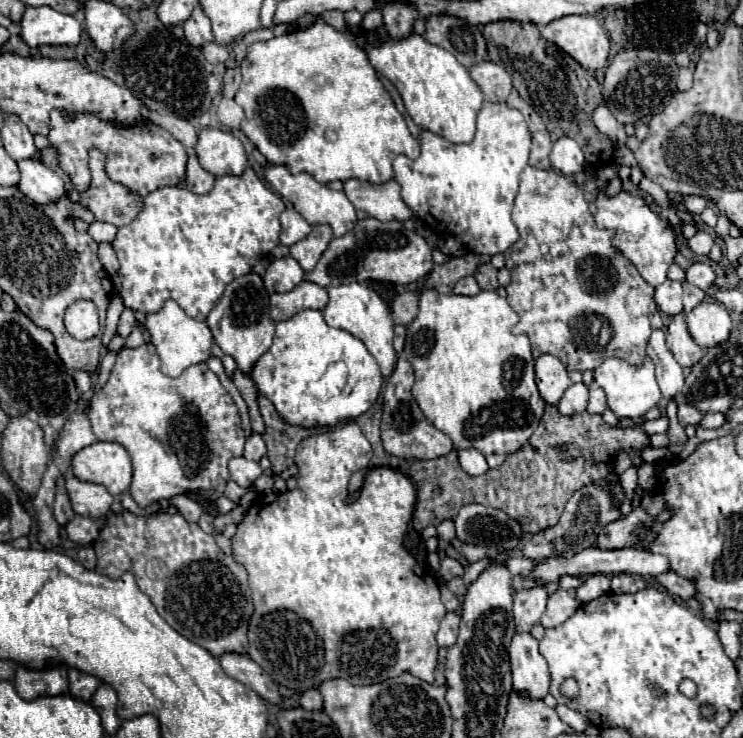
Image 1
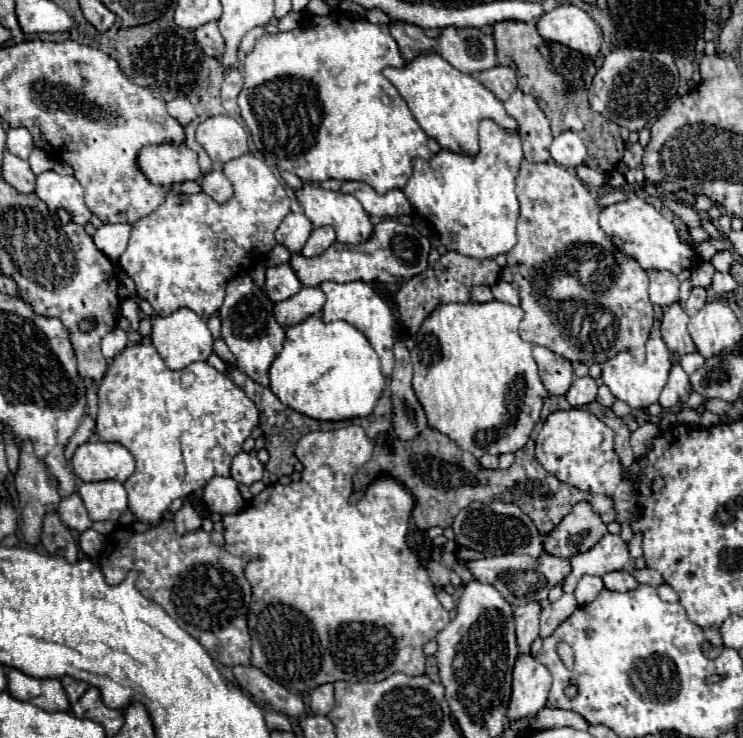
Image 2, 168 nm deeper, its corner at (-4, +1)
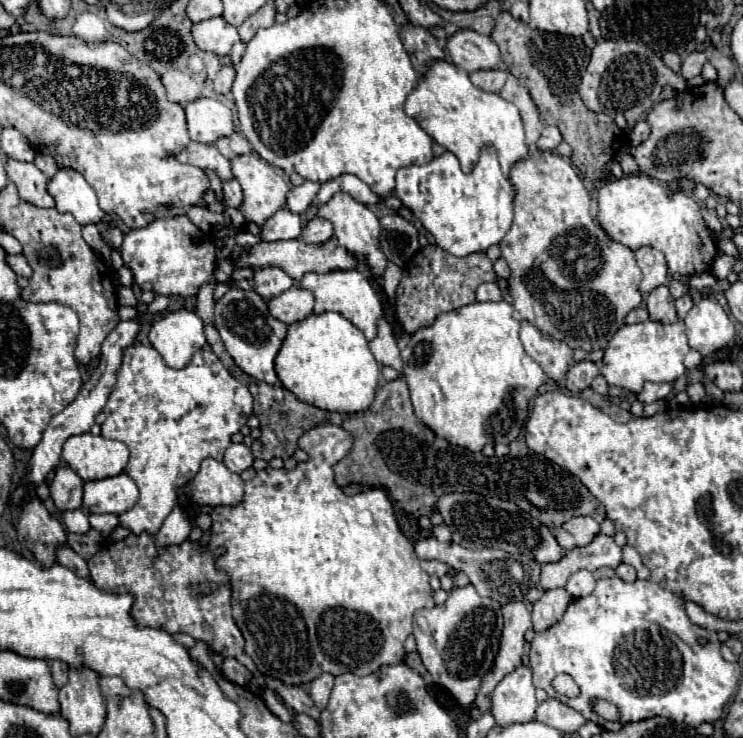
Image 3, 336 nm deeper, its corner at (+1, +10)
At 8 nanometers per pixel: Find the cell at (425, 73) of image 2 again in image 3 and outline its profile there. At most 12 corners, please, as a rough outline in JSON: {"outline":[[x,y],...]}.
{"outline":[[433,61],[405,113],[459,159],[505,175],[527,153],[519,109]]}

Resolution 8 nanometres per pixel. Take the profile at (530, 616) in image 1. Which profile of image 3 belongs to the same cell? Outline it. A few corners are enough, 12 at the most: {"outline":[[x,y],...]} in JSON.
{"outline":[[523,601],[503,607],[497,665],[485,675],[475,707],[487,711],[495,685],[525,651],[531,613]]}

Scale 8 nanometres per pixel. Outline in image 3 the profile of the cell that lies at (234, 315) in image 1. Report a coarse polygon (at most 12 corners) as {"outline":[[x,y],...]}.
{"outline":[[253,289],[215,305],[215,329],[239,369],[279,383],[287,325]]}

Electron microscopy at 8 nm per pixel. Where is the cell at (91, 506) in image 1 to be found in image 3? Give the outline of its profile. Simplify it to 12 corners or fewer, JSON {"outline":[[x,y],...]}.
{"outline":[[125,473],[87,481],[89,513],[121,515],[137,503],[135,481]]}

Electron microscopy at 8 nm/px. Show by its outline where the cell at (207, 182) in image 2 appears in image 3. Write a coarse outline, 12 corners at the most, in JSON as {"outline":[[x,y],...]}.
{"outline":[[235,179],[223,181],[223,203],[237,207],[241,187]]}

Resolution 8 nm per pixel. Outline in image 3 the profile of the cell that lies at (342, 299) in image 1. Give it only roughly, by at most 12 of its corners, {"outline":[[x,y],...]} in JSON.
{"outline":[[361,271],[307,273],[313,313],[335,311],[377,337],[378,293]]}

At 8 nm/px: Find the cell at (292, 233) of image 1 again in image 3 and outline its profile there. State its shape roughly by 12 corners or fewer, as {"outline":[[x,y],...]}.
{"outline":[[279,209],[261,227],[263,241],[297,239],[301,215]]}

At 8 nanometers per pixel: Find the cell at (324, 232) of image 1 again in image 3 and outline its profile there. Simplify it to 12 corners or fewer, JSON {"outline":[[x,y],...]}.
{"outline":[[321,217],[307,221],[301,233],[305,243],[325,243],[333,225]]}

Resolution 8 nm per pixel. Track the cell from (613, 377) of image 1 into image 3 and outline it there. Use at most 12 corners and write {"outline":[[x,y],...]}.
{"outline":[[679,323],[625,324],[599,369],[609,385],[639,393],[647,381],[675,381],[689,351]]}

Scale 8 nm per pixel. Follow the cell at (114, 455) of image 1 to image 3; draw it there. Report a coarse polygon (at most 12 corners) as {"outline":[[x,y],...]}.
{"outline":[[75,435],[63,461],[83,479],[123,473],[129,449],[101,435]]}

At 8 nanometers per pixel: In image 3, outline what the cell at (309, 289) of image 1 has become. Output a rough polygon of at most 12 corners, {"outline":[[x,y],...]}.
{"outline":[[299,285],[269,301],[269,311],[291,325],[313,313],[315,295]]}

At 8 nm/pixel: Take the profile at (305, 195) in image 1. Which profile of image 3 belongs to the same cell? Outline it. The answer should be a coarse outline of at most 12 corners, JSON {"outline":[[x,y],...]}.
{"outline":[[339,191],[319,205],[349,253],[383,275],[377,215]]}

